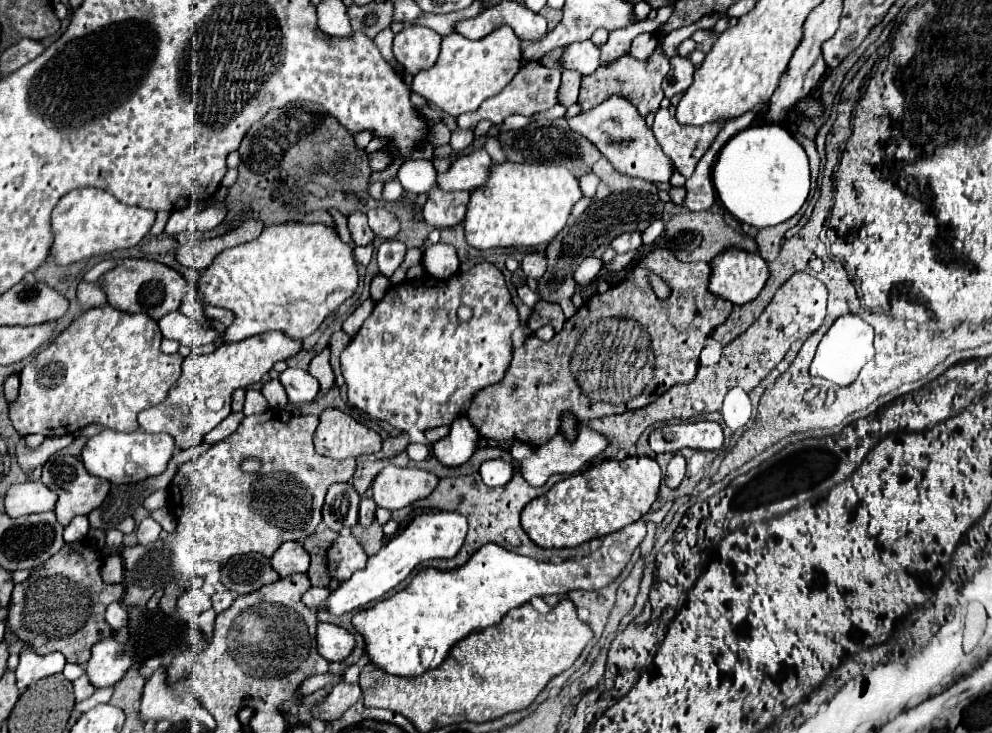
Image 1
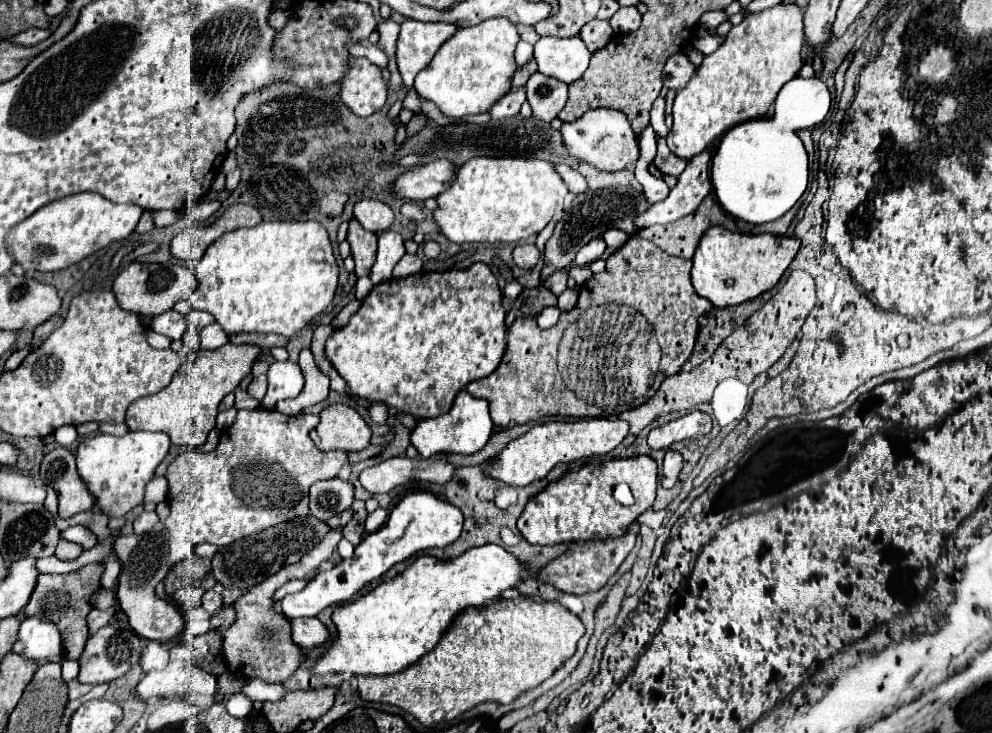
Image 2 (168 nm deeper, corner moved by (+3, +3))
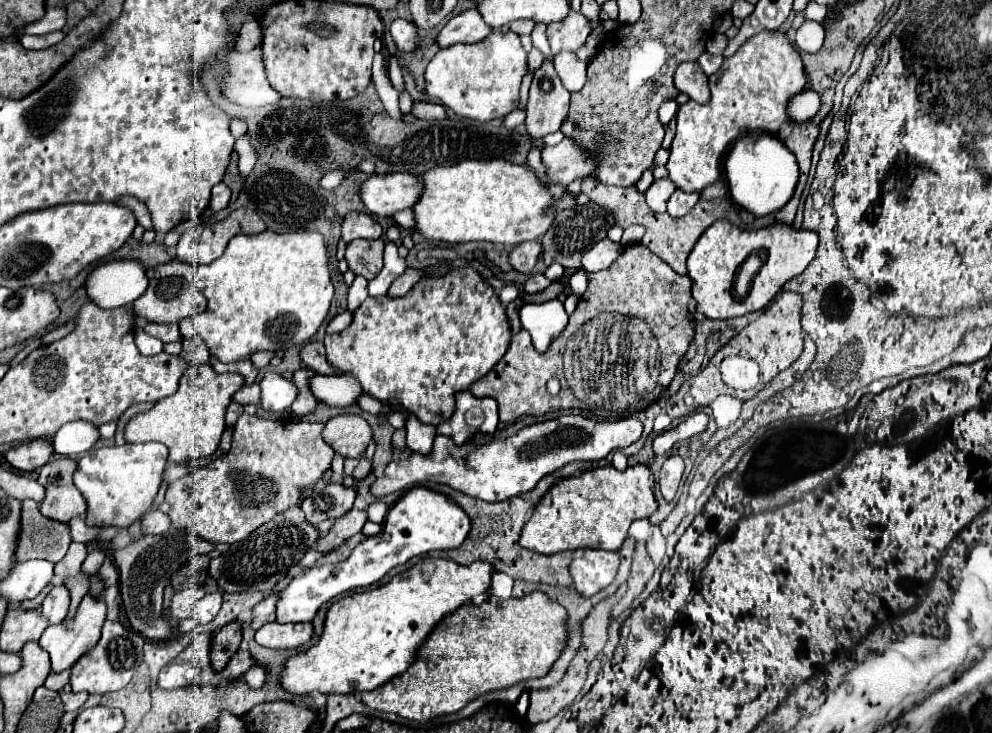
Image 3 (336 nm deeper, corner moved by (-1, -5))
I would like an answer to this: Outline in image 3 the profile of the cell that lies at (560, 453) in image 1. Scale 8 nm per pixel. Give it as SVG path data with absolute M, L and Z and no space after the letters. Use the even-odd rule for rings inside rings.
M569 413L549 421L533 423L507 439L491 439L483 445L473 441L457 445L451 437L439 435L435 437L429 455L411 453L407 459L391 461L385 469L385 475L373 483L371 493L375 497L385 497L417 483L443 483L483 501L505 501L531 491L541 477L561 469L571 461L595 461L607 457L613 449L625 449L635 443L641 433L643 423L637 417L595 421L577 413Z

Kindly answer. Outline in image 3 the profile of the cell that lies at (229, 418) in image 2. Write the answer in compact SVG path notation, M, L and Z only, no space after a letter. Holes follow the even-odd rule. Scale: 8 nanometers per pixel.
M259 383L243 385L239 391L233 393L233 401L247 405L247 403L259 403Z

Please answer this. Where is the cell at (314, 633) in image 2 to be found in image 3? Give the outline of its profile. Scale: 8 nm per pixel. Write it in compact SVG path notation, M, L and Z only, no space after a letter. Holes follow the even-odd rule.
M267 623L255 633L255 641L271 649L295 649L305 645L313 635L311 623Z

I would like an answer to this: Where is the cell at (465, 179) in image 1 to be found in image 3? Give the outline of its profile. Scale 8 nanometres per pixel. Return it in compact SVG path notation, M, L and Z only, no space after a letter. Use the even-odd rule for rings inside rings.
M375 173L367 181L361 183L359 197L371 215L391 217L393 213L397 213L401 209L409 209L419 199L419 189L421 189L419 179L411 173L385 173L385 175Z

